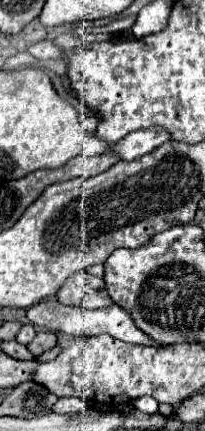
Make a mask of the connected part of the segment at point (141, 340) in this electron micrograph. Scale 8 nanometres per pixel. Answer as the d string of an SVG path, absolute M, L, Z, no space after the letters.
M44 301L44 303L38 303L36 307L28 309L28 321L32 325L40 325L40 327L46 327L56 333L68 333L68 335L78 335L78 337L98 337L98 335L106 333L124 343L162 347L158 343L152 343L152 339L148 339L148 335L144 335L144 331L140 331L132 323L132 317L122 307L116 307L116 305L110 305L104 309L86 309L86 307L66 307L58 301Z

